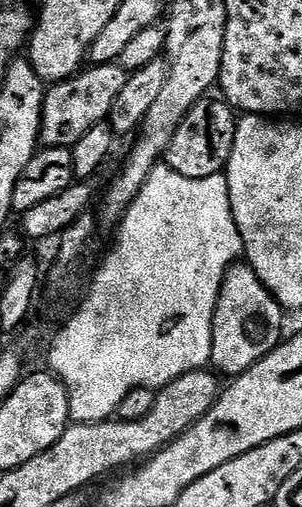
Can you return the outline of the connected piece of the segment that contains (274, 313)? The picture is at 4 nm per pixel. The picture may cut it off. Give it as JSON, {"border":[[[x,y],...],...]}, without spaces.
{"border":[[[247,263],[233,264],[224,277],[214,311],[212,328],[211,368],[217,374],[245,373],[270,351],[274,351],[282,340],[280,334],[282,306],[272,293],[261,283],[260,277]]]}

